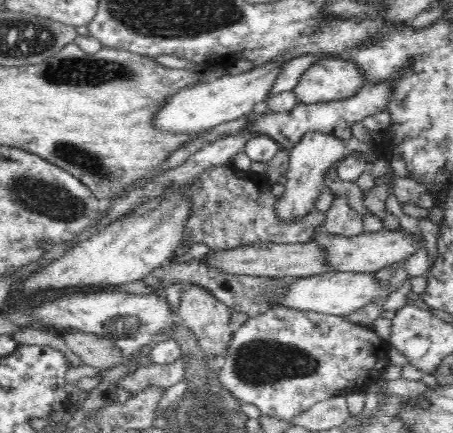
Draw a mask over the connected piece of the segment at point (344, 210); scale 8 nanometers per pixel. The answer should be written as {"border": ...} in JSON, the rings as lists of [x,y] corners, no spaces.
{"border":[[[336,195],[330,208],[324,213],[326,221],[316,231],[327,235],[359,236],[363,232],[363,219],[361,215],[349,206],[347,195]]]}

